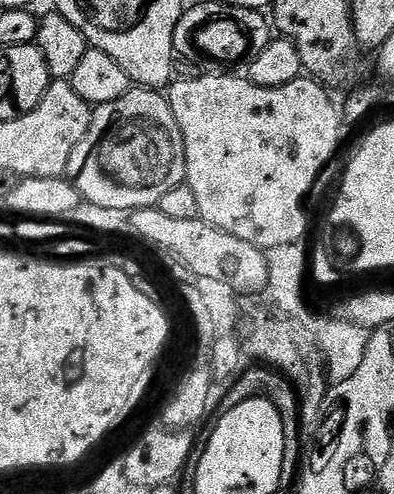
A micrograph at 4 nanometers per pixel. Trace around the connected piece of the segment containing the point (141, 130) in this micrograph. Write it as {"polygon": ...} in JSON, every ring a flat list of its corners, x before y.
{"polygon":[[133,88,119,100,92,111,92,123,70,156,67,177,81,199,123,212,159,207,170,188,186,182,186,148,167,97,151,88]]}

